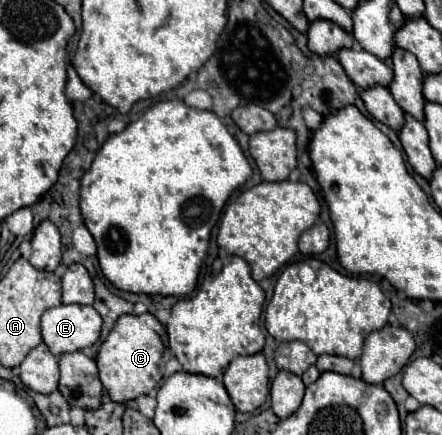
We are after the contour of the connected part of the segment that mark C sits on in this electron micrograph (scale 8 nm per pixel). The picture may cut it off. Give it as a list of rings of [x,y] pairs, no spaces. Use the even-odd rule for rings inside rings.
[[[149,312],[141,316],[123,314],[109,332],[107,340],[101,344],[101,350],[97,354],[99,378],[103,382],[103,388],[109,392],[111,400],[129,402],[135,400],[139,394],[149,394],[159,386],[165,344],[161,336],[155,332],[155,326],[161,324]]]

